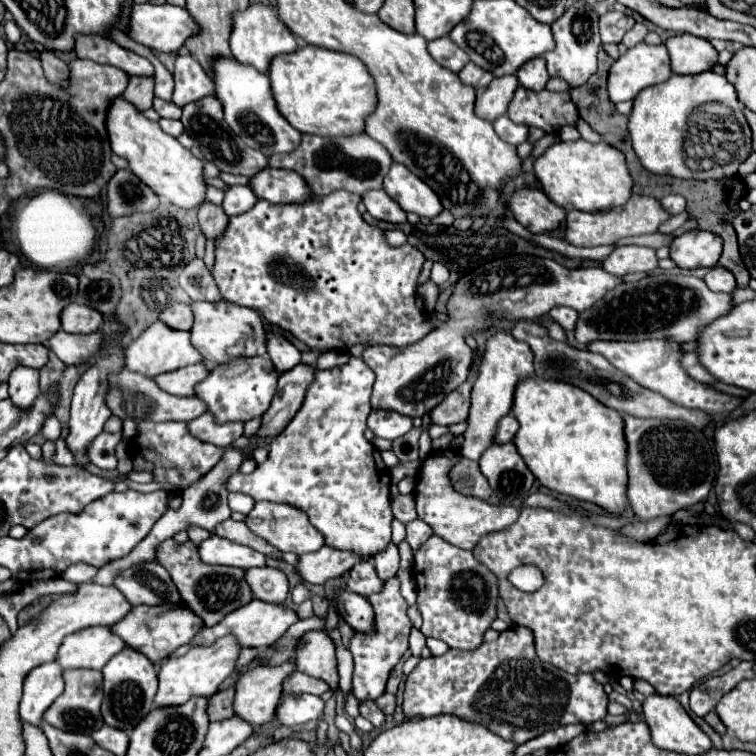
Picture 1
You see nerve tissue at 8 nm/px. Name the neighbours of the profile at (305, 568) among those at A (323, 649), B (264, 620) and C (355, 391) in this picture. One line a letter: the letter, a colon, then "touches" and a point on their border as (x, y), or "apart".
A: apart
B: apart
C: touches (346, 549)

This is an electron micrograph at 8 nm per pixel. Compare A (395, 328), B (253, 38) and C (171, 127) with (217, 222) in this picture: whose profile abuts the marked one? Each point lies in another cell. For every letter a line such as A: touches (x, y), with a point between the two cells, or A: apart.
A: touches (224, 231)
B: apart
C: apart

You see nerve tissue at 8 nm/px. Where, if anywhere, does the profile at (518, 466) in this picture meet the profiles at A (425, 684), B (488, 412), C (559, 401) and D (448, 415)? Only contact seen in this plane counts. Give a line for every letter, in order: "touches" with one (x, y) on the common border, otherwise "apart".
A: apart
B: touches (485, 450)
C: touches (525, 462)
D: apart

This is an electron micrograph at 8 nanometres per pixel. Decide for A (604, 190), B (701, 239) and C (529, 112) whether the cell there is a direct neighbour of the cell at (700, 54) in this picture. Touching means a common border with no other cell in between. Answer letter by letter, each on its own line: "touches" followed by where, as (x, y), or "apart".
A: apart
B: apart
C: apart

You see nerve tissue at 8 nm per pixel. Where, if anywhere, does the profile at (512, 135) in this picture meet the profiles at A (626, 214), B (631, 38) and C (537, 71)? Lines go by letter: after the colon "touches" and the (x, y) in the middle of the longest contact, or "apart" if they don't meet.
A: apart
B: apart
C: apart

